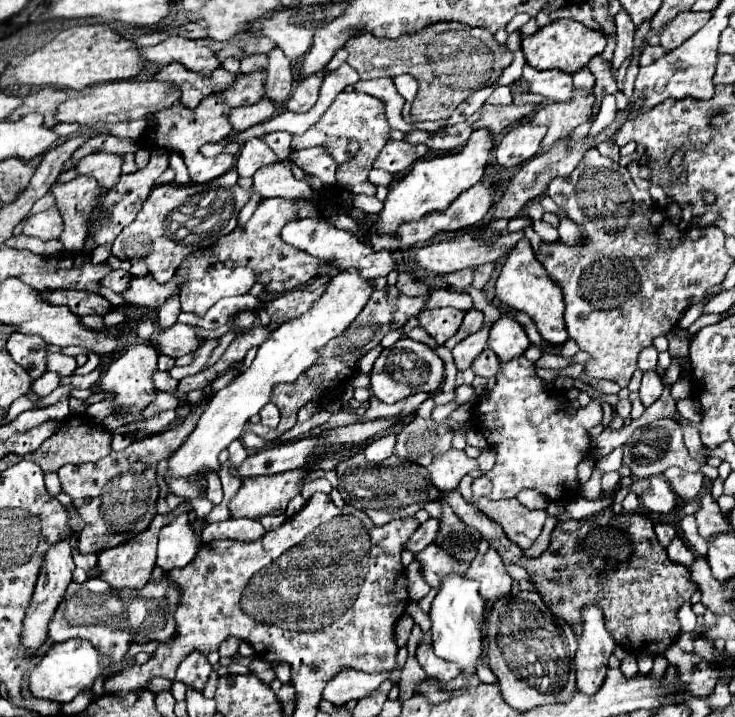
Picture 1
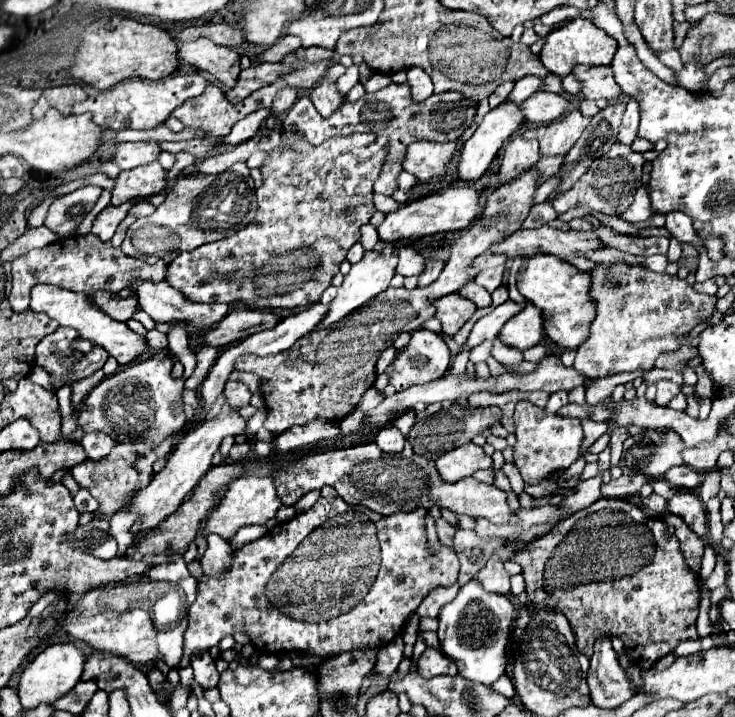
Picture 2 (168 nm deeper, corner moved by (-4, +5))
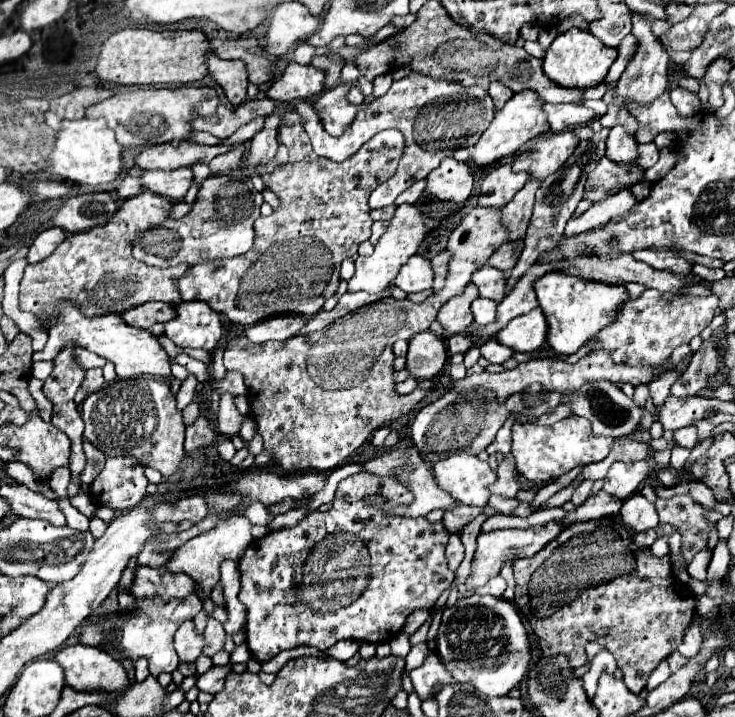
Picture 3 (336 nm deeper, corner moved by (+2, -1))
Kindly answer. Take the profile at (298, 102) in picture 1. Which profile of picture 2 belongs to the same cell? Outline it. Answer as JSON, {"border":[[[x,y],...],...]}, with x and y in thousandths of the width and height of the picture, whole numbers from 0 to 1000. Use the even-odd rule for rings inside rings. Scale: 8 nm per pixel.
{"border":[[[454,89],[452,95],[446,95],[438,114],[422,128],[422,139],[441,165],[452,162],[452,156],[457,156],[457,151],[463,151],[463,145],[471,142],[471,137],[463,134],[463,128],[457,128],[457,112],[468,103],[468,98],[471,95],[465,89]]]}

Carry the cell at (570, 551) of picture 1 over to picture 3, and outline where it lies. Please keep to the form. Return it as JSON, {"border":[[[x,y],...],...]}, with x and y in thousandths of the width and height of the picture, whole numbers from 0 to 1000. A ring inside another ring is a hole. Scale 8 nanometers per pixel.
{"border":[[[827,720],[800,731],[776,731],[732,773],[699,784],[699,842],[718,865],[724,881],[735,887],[748,901],[748,907],[754,907],[754,912],[770,912],[781,932],[797,926],[795,898],[812,891],[814,879],[824,879],[819,893],[835,912],[841,932],[846,932],[849,951],[873,954],[876,960],[884,937],[895,929],[895,923],[914,912],[931,893],[931,884],[947,859],[944,828],[933,815],[917,806],[917,798],[912,795],[912,775],[890,778],[882,764],[868,764],[863,759],[860,739],[844,728],[846,725]]]}

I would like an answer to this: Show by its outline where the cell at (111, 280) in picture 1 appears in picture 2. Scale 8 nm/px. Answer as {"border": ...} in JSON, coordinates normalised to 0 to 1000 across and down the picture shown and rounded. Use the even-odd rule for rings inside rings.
{"border":[[[185,391],[180,393],[180,402],[188,410],[193,432],[210,449],[253,449],[278,463],[291,457],[313,432],[310,424],[272,424],[250,418],[250,413],[245,413],[245,407],[239,407],[229,393],[210,396],[201,391]]]}

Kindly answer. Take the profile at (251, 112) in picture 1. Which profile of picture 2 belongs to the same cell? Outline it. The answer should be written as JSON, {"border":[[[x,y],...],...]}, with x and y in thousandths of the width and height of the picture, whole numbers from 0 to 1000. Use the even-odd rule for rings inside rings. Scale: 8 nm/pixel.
{"border":[[[356,151],[356,153],[348,153],[348,156],[337,159],[332,167],[327,167],[316,179],[316,184],[310,190],[302,192],[302,198],[313,201],[313,204],[324,204],[324,201],[340,195],[351,184],[351,179],[356,176],[356,170],[365,165],[365,159],[367,159],[367,151]]]}

